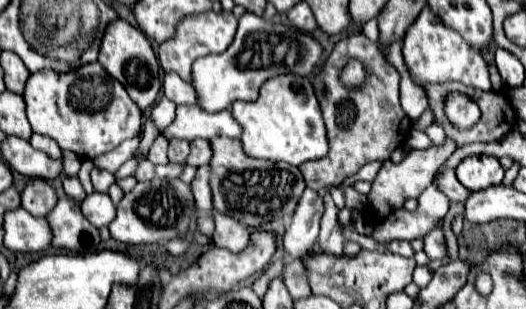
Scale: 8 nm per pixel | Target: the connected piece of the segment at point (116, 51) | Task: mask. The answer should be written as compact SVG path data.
M113 20L107 24L105 28L105 34L103 34L103 40L101 40L101 48L99 48L99 58L97 62L115 78L119 80L127 94L133 98L133 102L137 102L137 106L141 110L147 110L157 94L159 94L159 88L161 88L161 80L159 80L159 62L153 54L153 48L149 44L149 40L145 38L145 34L131 26L129 22L125 20Z

